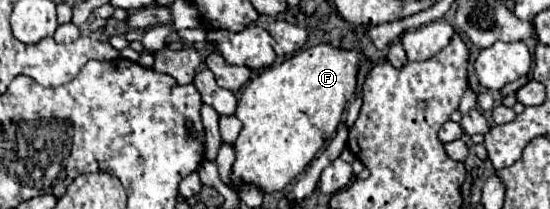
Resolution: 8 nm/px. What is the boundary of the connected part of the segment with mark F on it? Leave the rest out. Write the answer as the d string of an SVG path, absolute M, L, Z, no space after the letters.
M318 44L316 48L306 48L294 54L280 66L270 66L262 70L246 90L236 108L236 116L242 120L244 128L234 144L236 162L232 170L234 184L258 184L262 192L278 192L288 182L292 182L306 166L316 158L318 150L336 134L342 120L346 104L354 98L358 70L368 62L368 58L358 50L344 50L332 44Z

